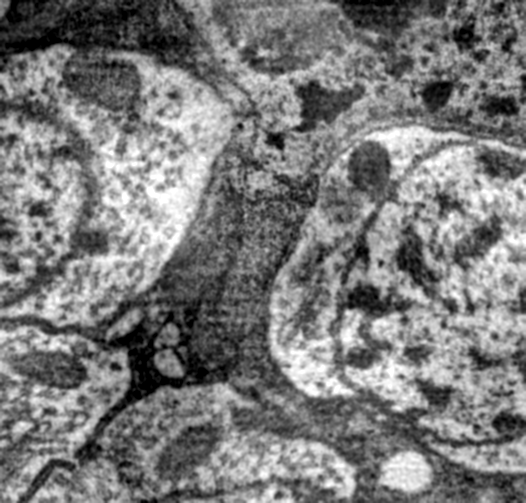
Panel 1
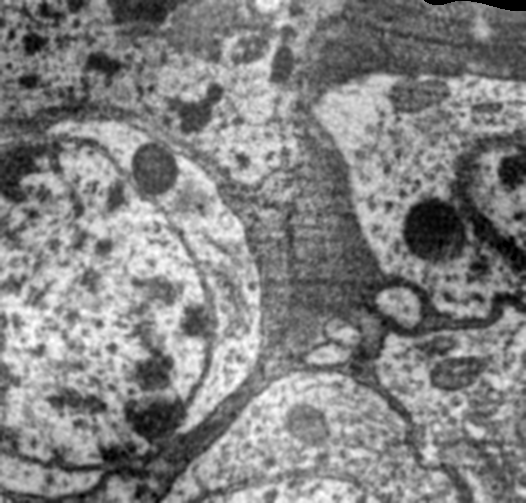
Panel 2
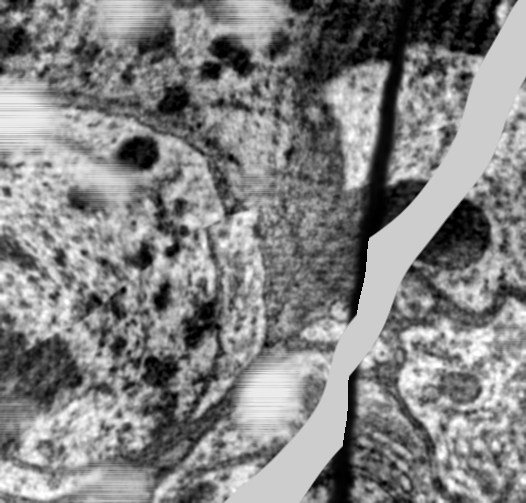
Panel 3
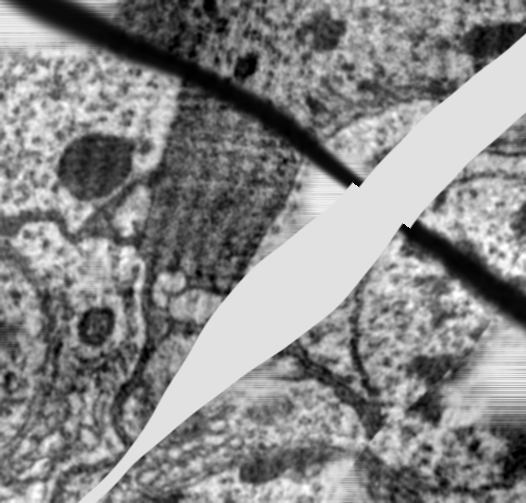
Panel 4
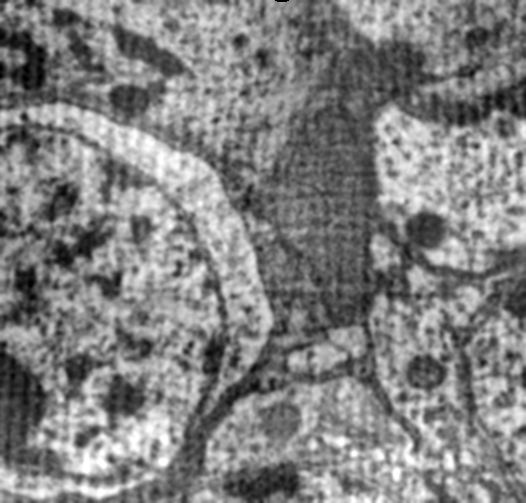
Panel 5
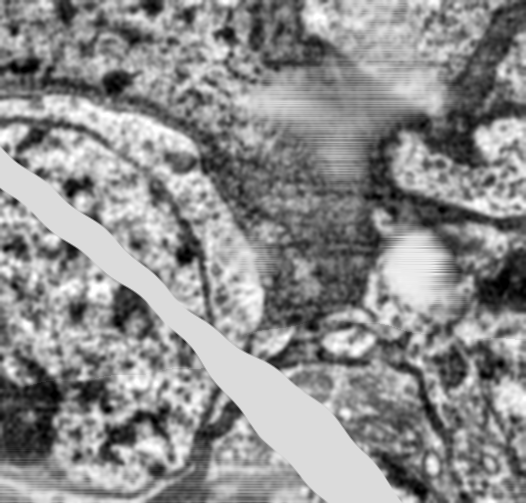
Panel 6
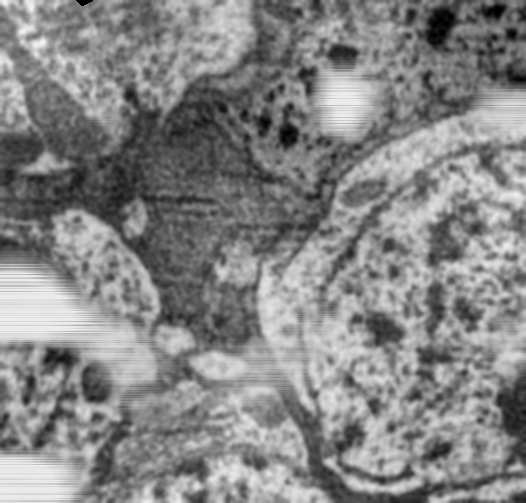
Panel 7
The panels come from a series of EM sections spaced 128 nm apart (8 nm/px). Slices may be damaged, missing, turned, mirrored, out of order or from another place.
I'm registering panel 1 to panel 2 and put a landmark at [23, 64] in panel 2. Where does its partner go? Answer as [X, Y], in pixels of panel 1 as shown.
[497, 62]

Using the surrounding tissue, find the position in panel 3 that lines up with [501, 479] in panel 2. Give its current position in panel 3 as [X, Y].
[522, 501]

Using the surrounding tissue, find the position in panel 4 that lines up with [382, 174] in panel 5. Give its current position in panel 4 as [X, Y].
[148, 108]

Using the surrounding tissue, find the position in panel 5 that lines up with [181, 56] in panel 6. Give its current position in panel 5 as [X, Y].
[200, 81]

